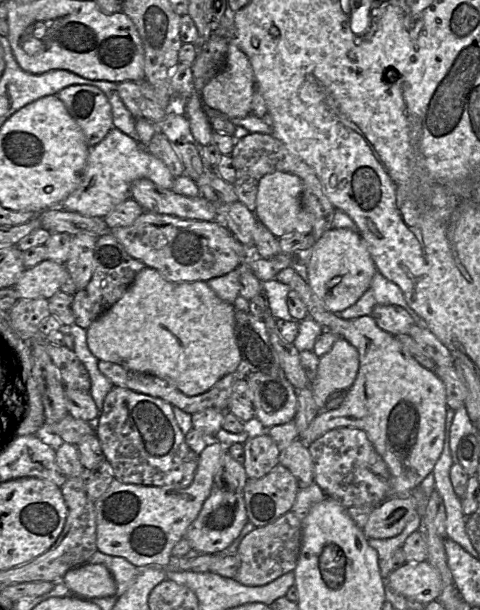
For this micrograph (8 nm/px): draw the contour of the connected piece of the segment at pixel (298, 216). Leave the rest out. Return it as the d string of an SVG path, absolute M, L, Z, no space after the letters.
M275 171L259 181L255 216L278 239L291 234L310 234L313 219L301 204L303 185L301 179L291 173Z

